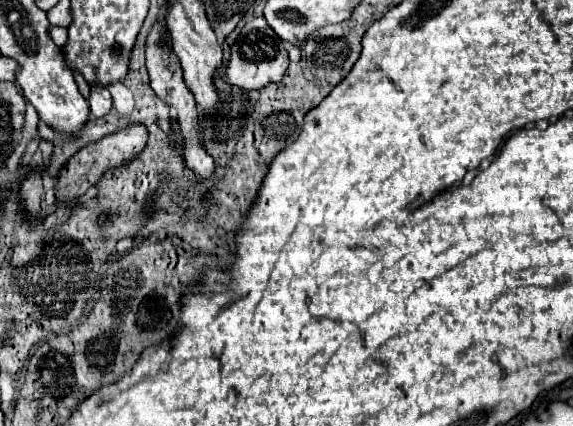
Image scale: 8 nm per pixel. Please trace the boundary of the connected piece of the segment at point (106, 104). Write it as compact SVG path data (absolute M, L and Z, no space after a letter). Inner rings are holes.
M91 86L91 96L89 96L89 106L91 106L91 120L103 118L109 114L111 106L113 106L113 98L109 94L109 90L99 90L95 86Z

